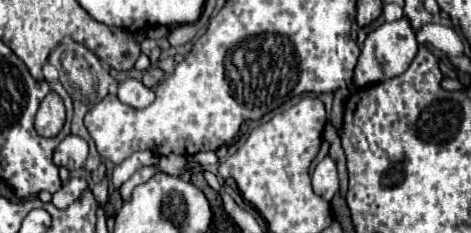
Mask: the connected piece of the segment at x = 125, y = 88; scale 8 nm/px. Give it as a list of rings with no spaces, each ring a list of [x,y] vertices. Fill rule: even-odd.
[[[128,78],[118,84],[118,98],[120,102],[132,106],[132,108],[146,108],[154,102],[154,92],[146,88],[140,80]]]

